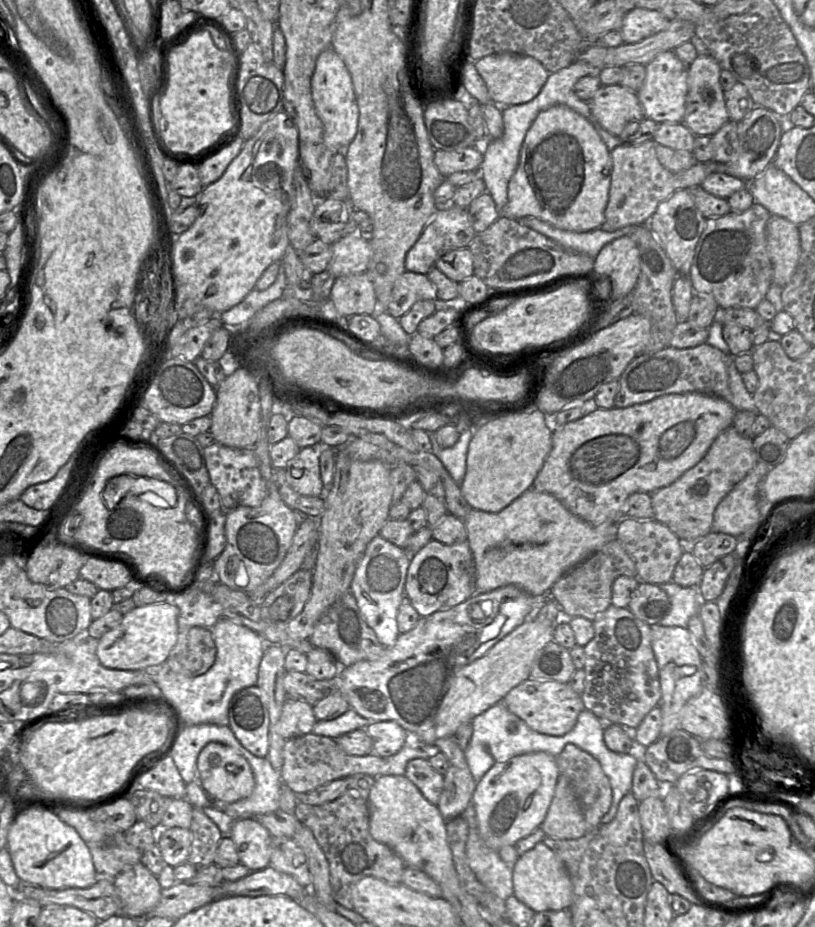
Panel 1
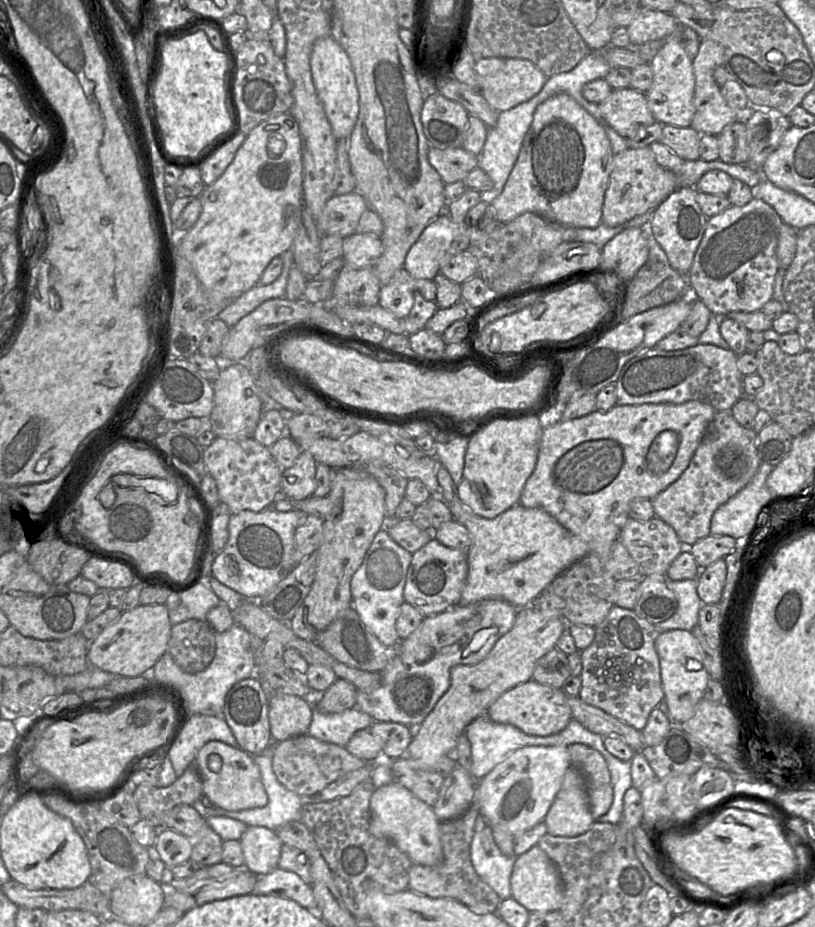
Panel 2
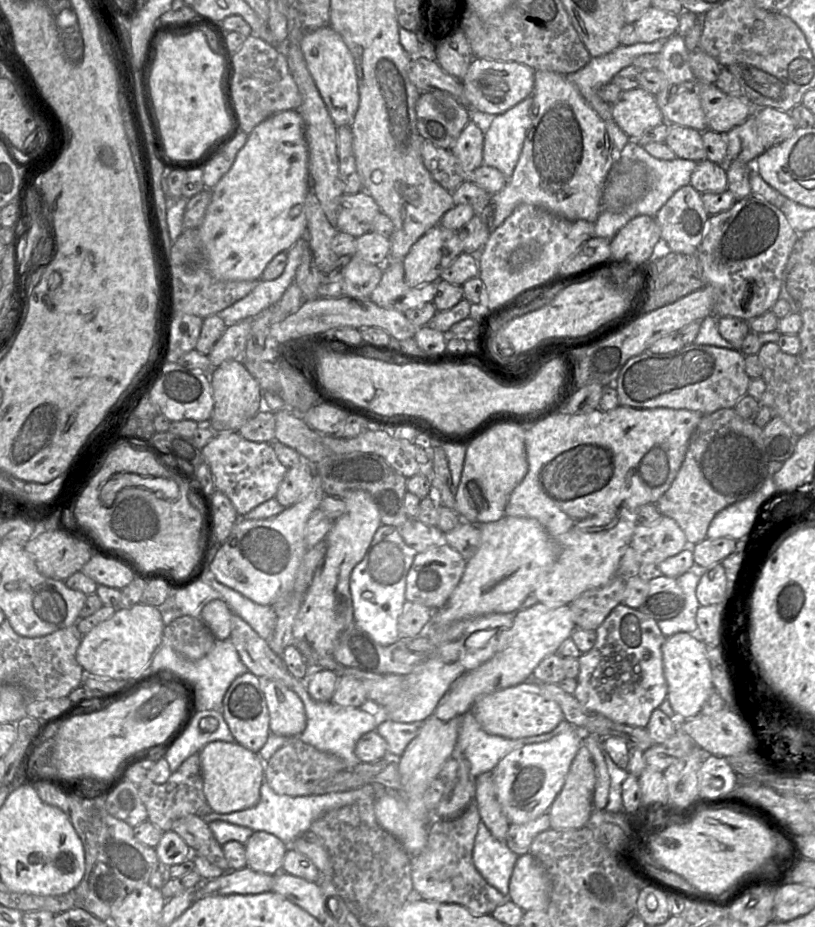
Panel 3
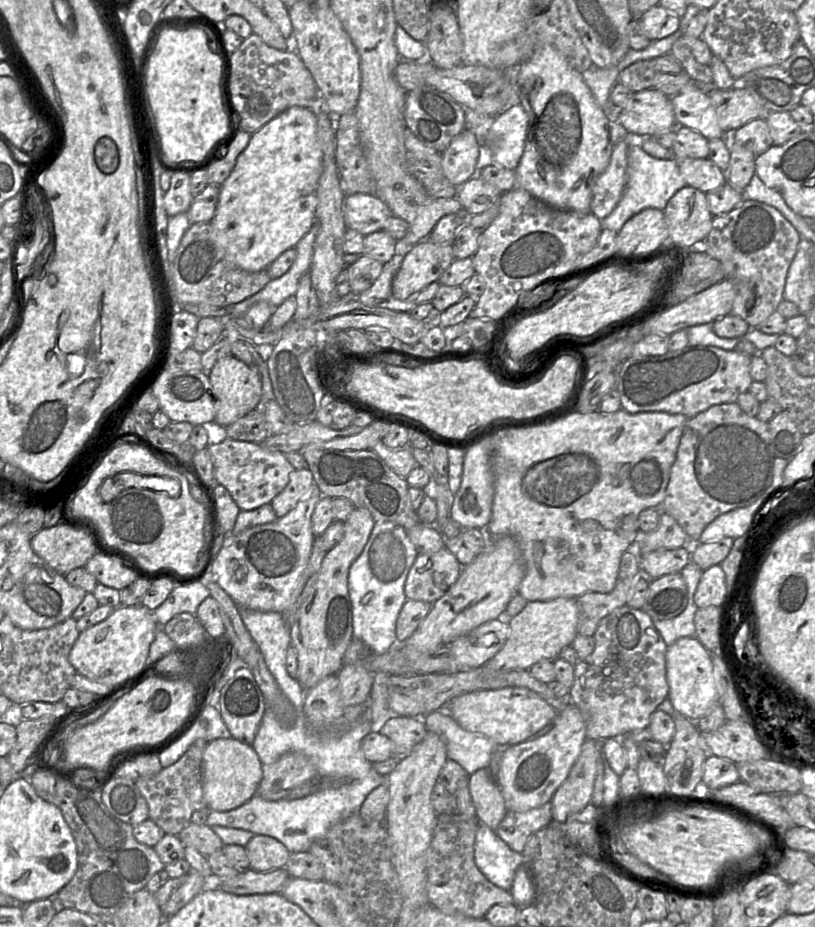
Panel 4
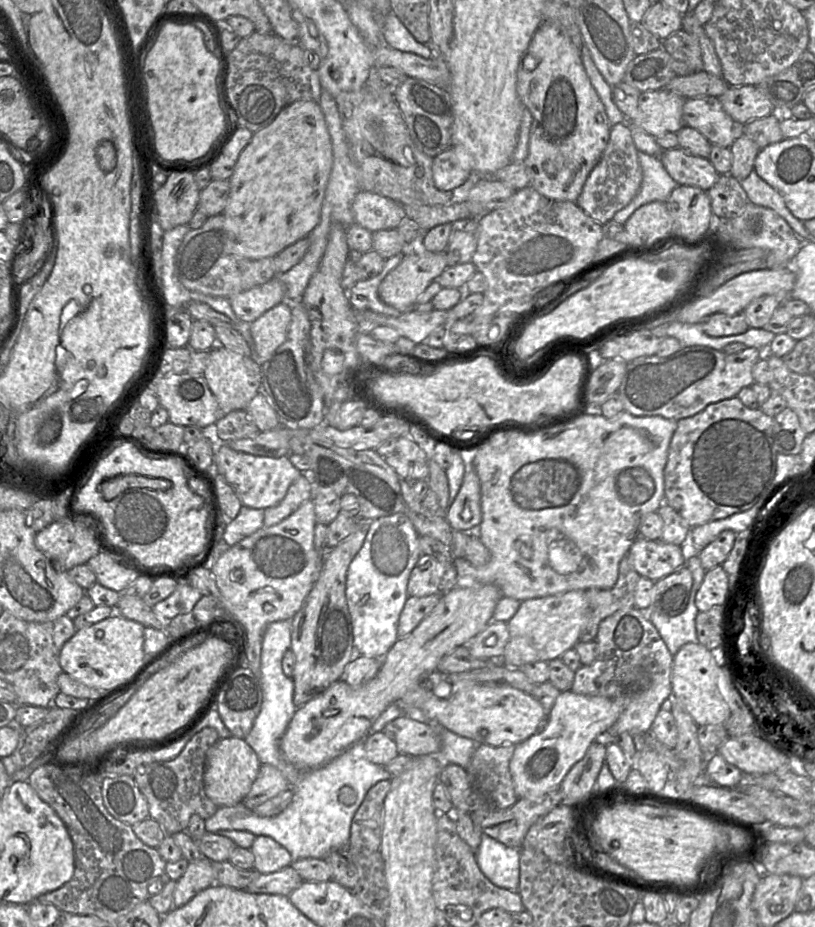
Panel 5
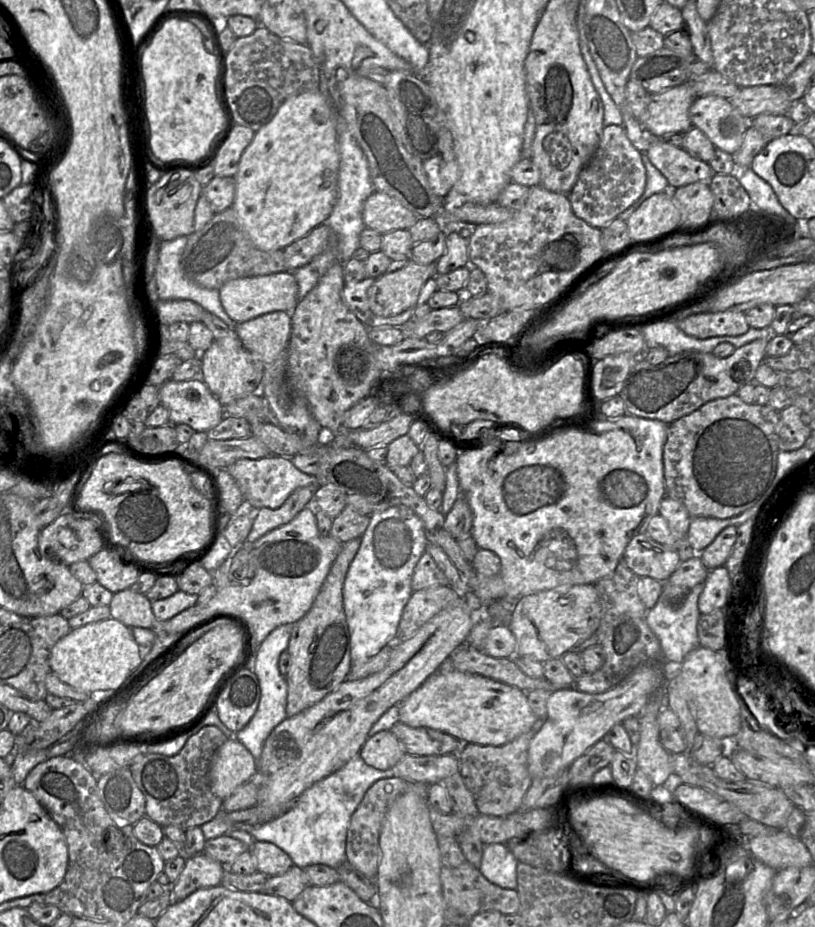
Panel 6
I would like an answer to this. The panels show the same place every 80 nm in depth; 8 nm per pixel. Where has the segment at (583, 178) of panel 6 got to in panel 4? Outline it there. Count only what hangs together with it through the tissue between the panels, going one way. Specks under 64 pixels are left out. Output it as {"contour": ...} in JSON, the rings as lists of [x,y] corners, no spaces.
{"contour":[[[627,135],[614,145],[609,165],[594,184],[590,212],[600,220],[614,210],[622,197],[626,185],[629,144],[630,135]]]}

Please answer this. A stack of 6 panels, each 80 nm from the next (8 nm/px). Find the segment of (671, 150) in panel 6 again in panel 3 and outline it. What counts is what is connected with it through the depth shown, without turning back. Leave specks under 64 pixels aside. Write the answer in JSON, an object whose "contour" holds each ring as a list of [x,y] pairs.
{"contour":[[[704,159],[697,162],[689,184],[700,193],[721,193],[728,188],[727,173],[721,165]]]}

